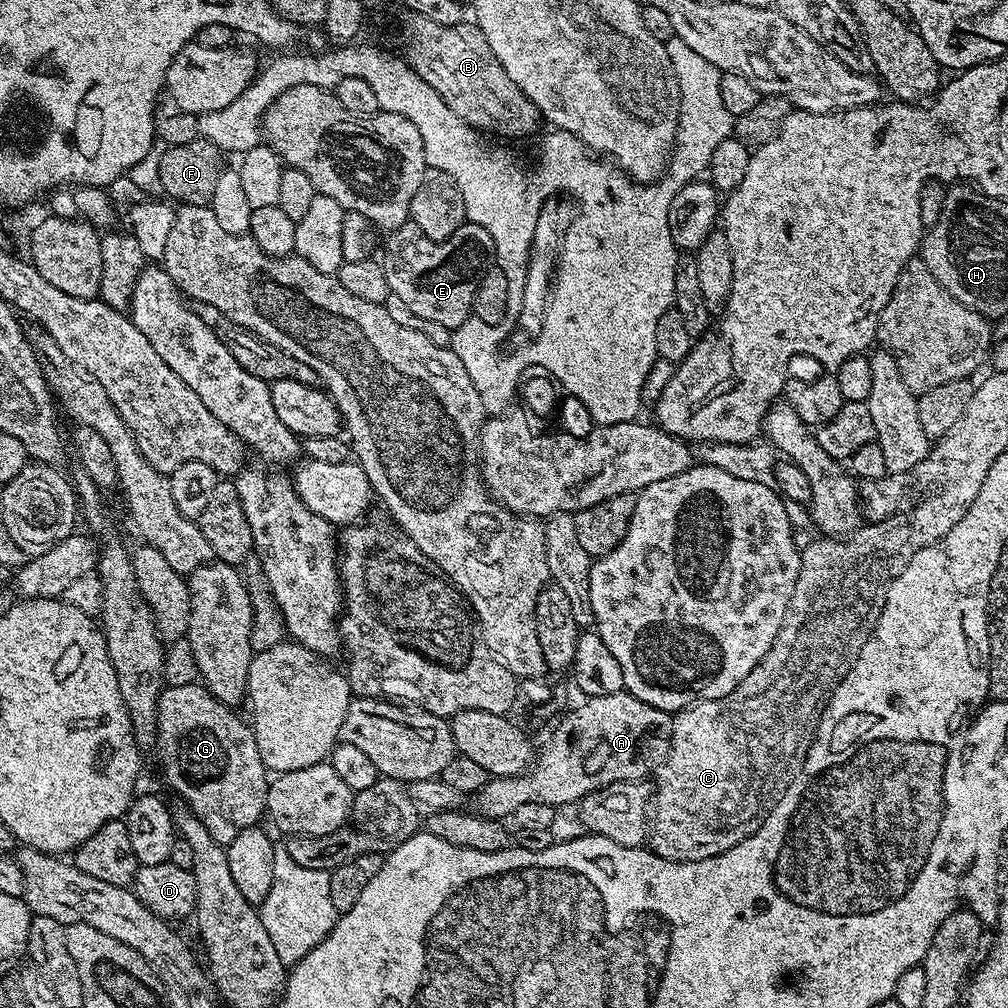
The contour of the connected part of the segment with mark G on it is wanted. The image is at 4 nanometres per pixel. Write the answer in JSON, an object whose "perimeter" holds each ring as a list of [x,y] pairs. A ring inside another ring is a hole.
{"perimeter":[[[203,683],[165,687],[158,698],[158,726],[154,753],[160,759],[164,780],[177,792],[179,799],[194,810],[194,814],[214,834],[218,843],[227,846],[242,834],[242,830],[257,827],[268,806],[270,772],[265,768],[255,746],[255,734],[247,723],[235,716],[229,705],[210,694]]]}

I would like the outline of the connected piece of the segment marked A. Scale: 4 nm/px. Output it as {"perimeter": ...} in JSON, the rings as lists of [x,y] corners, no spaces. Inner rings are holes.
{"perimeter":[[[626,690],[605,696],[590,696],[583,702],[585,704],[578,705],[576,709],[573,707],[567,714],[559,717],[560,725],[549,734],[544,749],[541,752],[539,749],[527,772],[520,776],[491,777],[486,786],[482,786],[482,790],[474,794],[474,808],[479,815],[488,816],[491,820],[512,818],[515,817],[518,806],[526,806],[526,802],[542,802],[551,808],[561,808],[564,804],[576,804],[586,794],[597,792],[599,788],[611,784],[627,780],[643,781],[644,775],[653,771],[654,765],[665,751],[668,737],[672,734],[672,716],[669,713],[634,698]]]}

